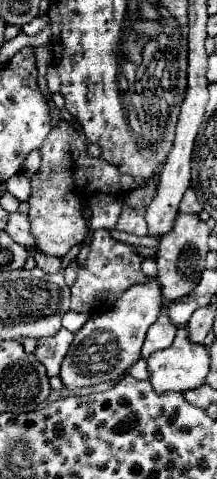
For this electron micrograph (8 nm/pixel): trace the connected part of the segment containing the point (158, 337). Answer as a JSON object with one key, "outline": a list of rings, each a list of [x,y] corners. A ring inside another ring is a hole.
{"outline":[[[163,304],[161,316],[157,318],[157,322],[155,322],[155,324],[149,328],[149,332],[147,332],[147,340],[145,340],[143,352],[141,352],[143,358],[147,358],[149,354],[153,354],[155,350],[167,348],[167,346],[173,342],[175,332],[177,332],[177,326],[169,320],[167,308],[165,308],[165,304]]]}

